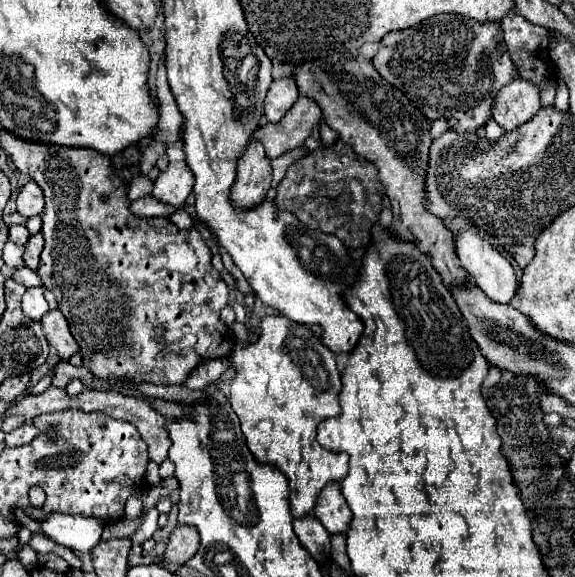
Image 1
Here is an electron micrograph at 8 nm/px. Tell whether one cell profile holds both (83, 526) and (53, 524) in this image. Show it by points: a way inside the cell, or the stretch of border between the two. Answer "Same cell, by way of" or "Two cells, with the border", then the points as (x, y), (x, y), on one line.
Same cell, by way of (56, 530)

